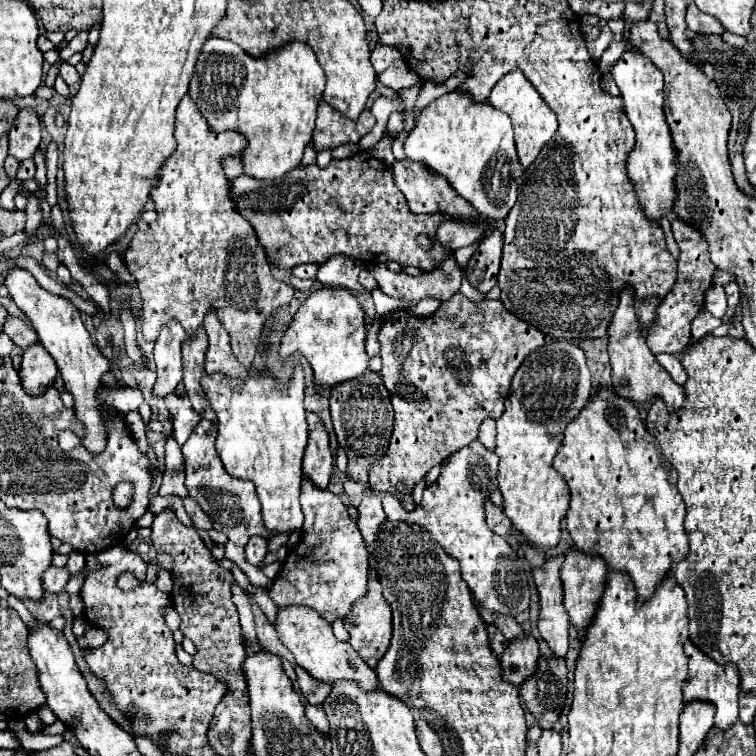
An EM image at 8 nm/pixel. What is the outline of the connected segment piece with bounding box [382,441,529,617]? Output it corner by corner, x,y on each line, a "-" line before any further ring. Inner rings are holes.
479,441
469,443
461,451
445,459
441,475
433,487
423,493
423,503
413,512
407,512
400,501
386,493
382,506
387,519
394,522
415,523
425,527
437,543
461,563
461,575
467,581
477,605
517,617
529,607
529,579
521,565
517,551
497,533
489,531
485,523
485,501
497,491
497,455

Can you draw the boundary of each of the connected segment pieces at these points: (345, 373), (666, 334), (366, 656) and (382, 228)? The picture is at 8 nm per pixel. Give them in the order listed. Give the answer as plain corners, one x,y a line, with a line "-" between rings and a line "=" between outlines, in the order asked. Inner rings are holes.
317,289
301,303
293,315
281,341
281,357
289,357
301,351
313,371
319,385
337,385
347,379
355,379
365,373
369,365
369,355
365,353
365,311
349,289
=
673,219
671,231
673,231
673,237
675,237
675,241
679,245
679,251
681,251
679,259
677,259
679,269
677,269
677,283
665,295
665,299
657,305
655,323
647,331
647,345
649,345
649,349
655,355
657,353
679,355
691,343
691,321
703,309
703,295
705,295
705,291
711,285
711,275
715,271
715,265
709,261
707,241
705,239
697,239
699,235
695,233
693,227
689,227
683,221
=
369,569
369,593
365,595
365,599
357,599
357,603
353,603
353,611
349,611
349,619
345,619
343,623
345,623
345,629
349,633
351,647
357,651
357,655
361,655
361,659
371,669
375,669
377,663
379,663
379,659
381,659
381,655
385,655
385,651
389,649
391,631
393,631
389,603
383,597
381,583
377,579
377,571
=
361,151
355,157
333,159
325,169
317,163
307,167
295,167
279,179
253,179
253,177
237,177
231,181
231,195
237,203
237,209
249,223
253,223
259,243
265,247
269,263
279,267
295,267
301,263
325,263
333,255
345,255
353,259
363,259
363,263
387,263
399,261
401,265
413,265
429,271
429,267
437,267
445,255
451,255
449,249
437,243
435,233
445,215
417,215
409,211
405,197
393,185
393,177
387,165
375,159
371,153
-
417,235
427,235
431,241
429,249
417,245

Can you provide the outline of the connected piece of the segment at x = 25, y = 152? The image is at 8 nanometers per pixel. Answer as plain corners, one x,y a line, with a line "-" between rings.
33,109
19,111
13,127
9,131
9,155
19,161
33,157
41,141
41,121

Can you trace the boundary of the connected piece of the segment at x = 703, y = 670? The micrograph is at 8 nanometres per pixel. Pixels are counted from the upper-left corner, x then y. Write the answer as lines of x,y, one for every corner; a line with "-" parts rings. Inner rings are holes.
689,641
685,643
683,651
689,659
689,677
687,677
685,687
683,687
685,701
701,699
701,701
713,703
715,709
717,709
715,725
721,727
721,729
729,729
737,721
737,695
741,691
741,677
739,677
737,667
733,663
727,663
727,665
713,663
703,651
697,651
697,647

